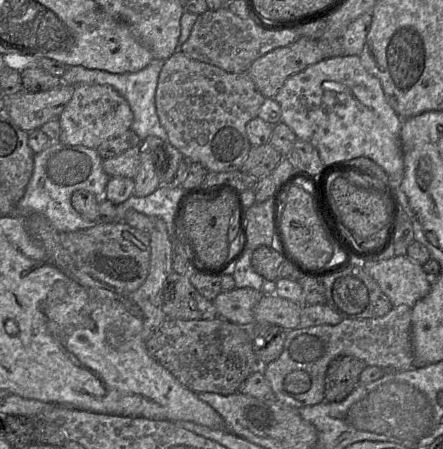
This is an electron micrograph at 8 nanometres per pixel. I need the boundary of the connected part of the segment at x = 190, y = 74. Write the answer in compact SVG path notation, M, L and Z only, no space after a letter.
M176 50L164 60L160 71L155 107L160 124L165 129L168 141L190 162L200 163L207 171L223 172L241 169L251 144L246 133L246 124L258 116L265 97L256 89L247 72L229 73L225 70L200 62Z

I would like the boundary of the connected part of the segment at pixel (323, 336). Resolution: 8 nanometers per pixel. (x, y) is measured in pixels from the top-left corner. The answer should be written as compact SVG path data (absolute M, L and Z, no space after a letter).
M401 304L374 318L343 318L338 324L297 327L285 332L280 356L262 365L265 378L271 385L276 402L300 408L325 400L325 375L330 362L340 355L351 355L367 366L383 369L407 370L412 368L414 352L411 340L411 307Z

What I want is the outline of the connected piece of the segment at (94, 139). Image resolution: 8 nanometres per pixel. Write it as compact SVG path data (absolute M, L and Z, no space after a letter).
M75 84L74 93L58 118L61 132L58 141L67 145L98 148L103 142L131 128L134 115L125 100L109 85Z

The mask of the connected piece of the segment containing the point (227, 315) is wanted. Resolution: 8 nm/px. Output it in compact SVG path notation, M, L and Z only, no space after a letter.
M235 287L230 291L221 291L212 302L219 317L248 327L254 322L253 308L262 295L261 290Z

